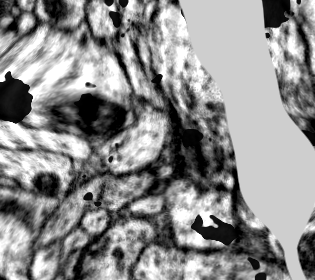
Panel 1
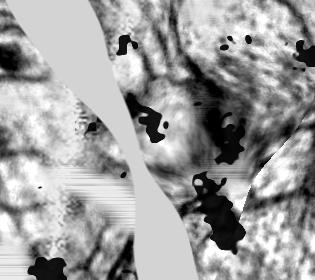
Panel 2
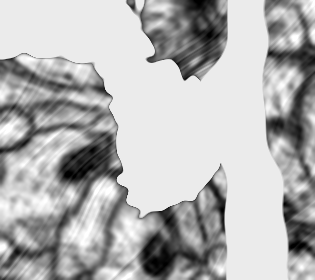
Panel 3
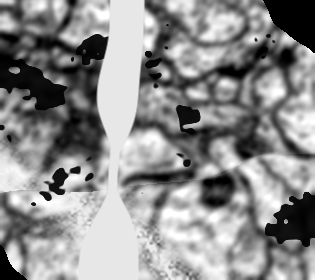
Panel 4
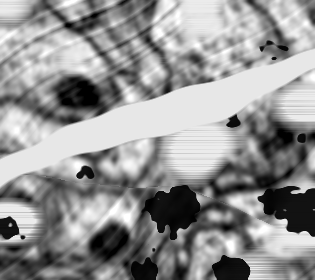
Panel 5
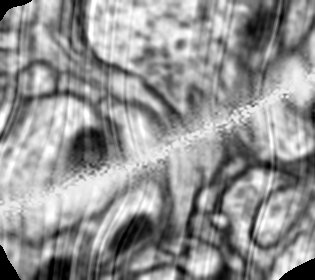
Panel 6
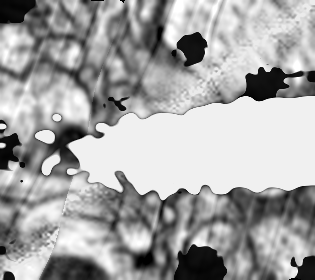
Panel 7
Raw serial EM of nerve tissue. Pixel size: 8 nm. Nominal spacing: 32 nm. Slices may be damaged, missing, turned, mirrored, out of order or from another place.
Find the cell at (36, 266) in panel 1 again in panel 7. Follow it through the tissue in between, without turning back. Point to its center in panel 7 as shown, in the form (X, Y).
(137, 236)

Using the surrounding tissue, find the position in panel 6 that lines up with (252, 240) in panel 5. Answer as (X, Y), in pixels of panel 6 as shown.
(270, 163)

